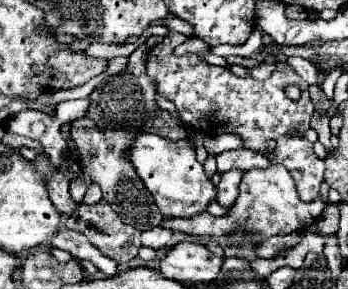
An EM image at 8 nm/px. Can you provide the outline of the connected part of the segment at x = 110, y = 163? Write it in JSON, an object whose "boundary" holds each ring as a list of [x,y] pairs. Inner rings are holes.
{"boundary":[[[141,43],[129,55],[127,69],[113,77],[105,77],[105,81],[101,81],[89,95],[89,115],[71,123],[71,137],[79,149],[83,173],[101,187],[103,201],[107,201],[127,225],[139,229],[151,229],[163,221],[163,215],[159,213],[151,193],[147,193],[143,181],[135,173],[135,167],[129,163],[131,141],[143,133],[141,127],[147,119],[147,113],[155,113],[159,107],[155,99],[155,85],[145,73],[147,51],[147,43]]]}

